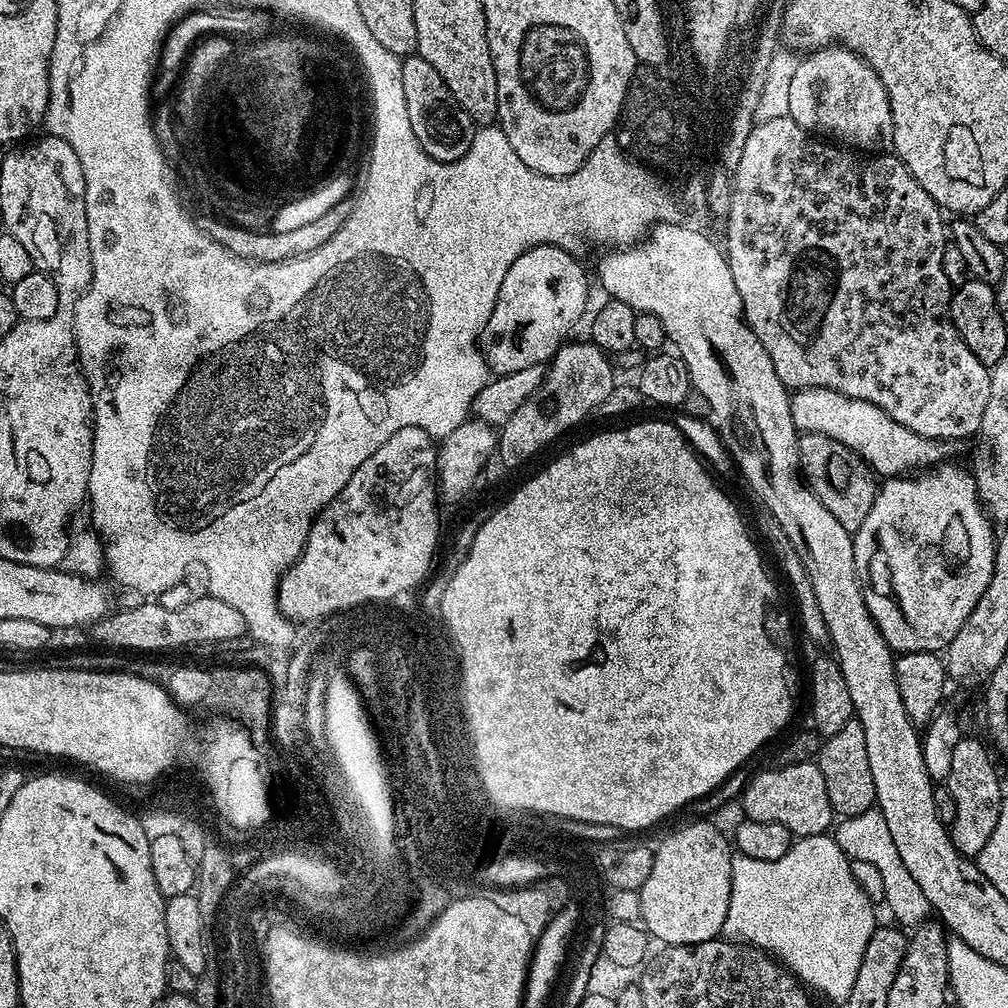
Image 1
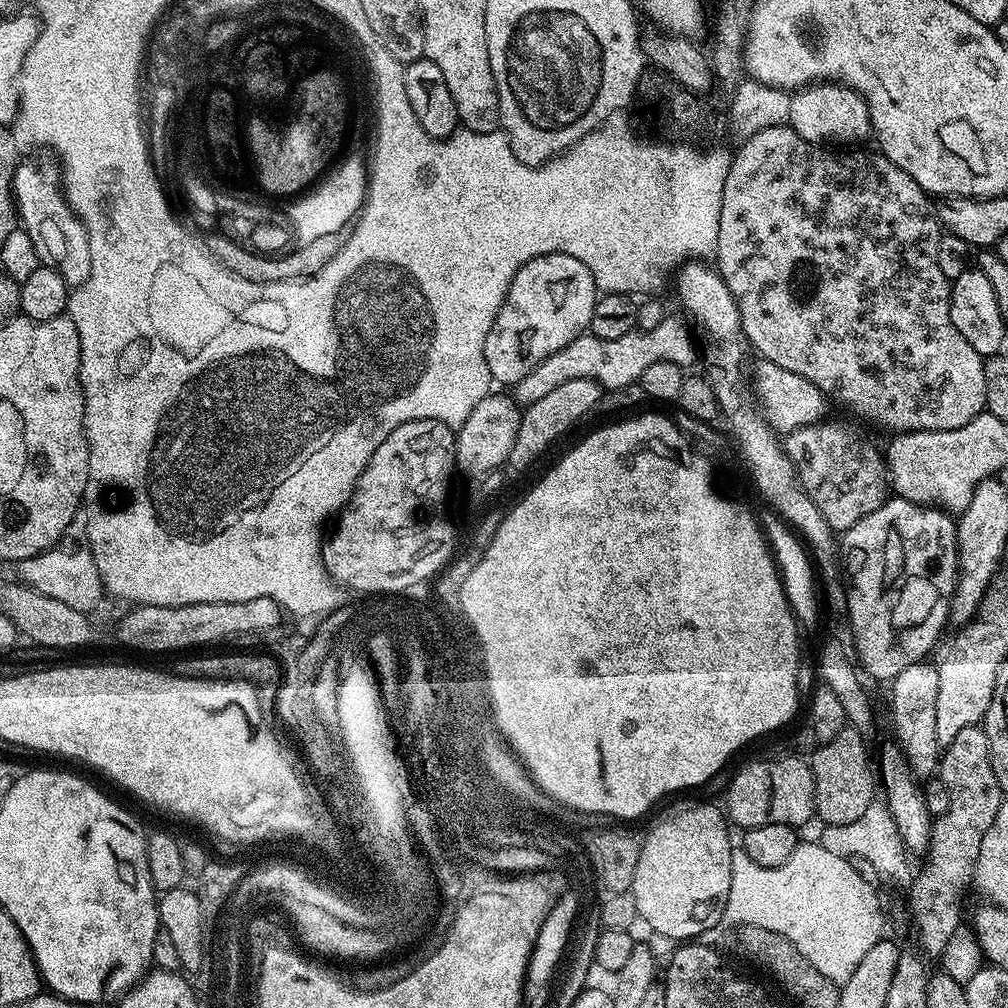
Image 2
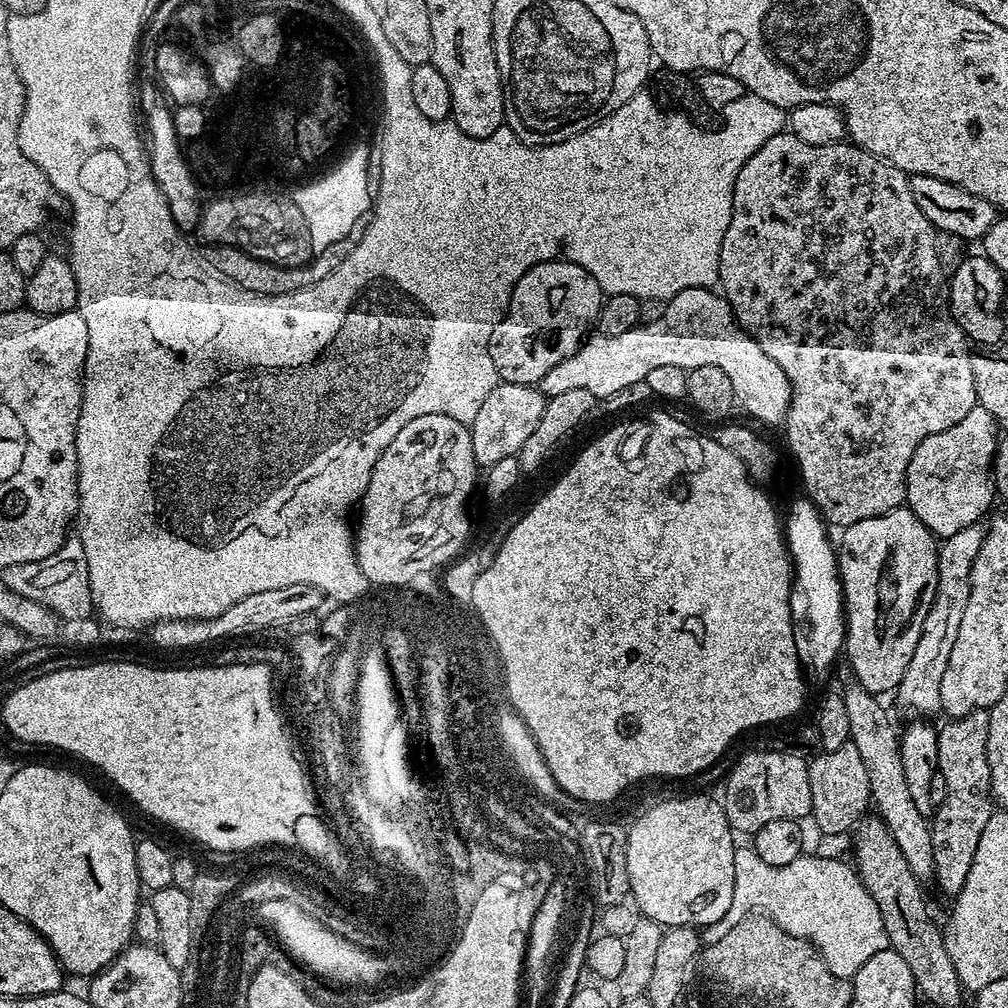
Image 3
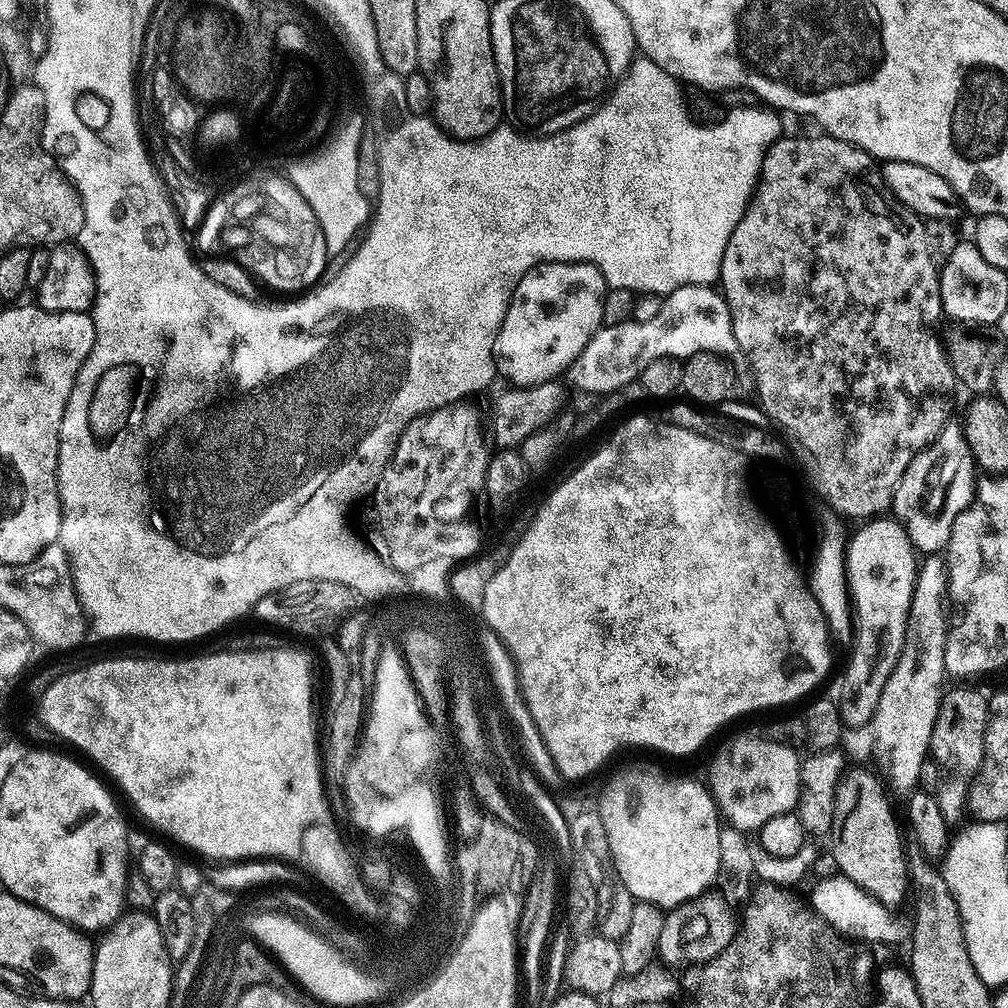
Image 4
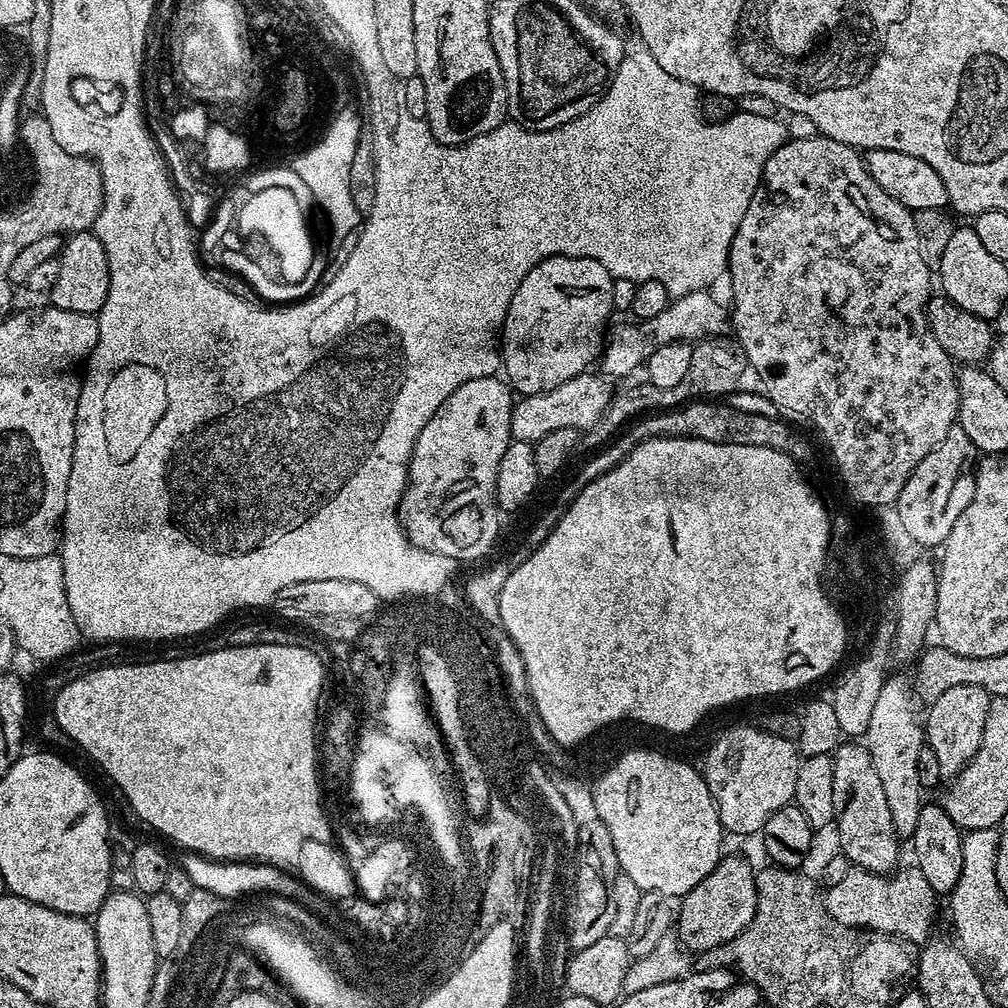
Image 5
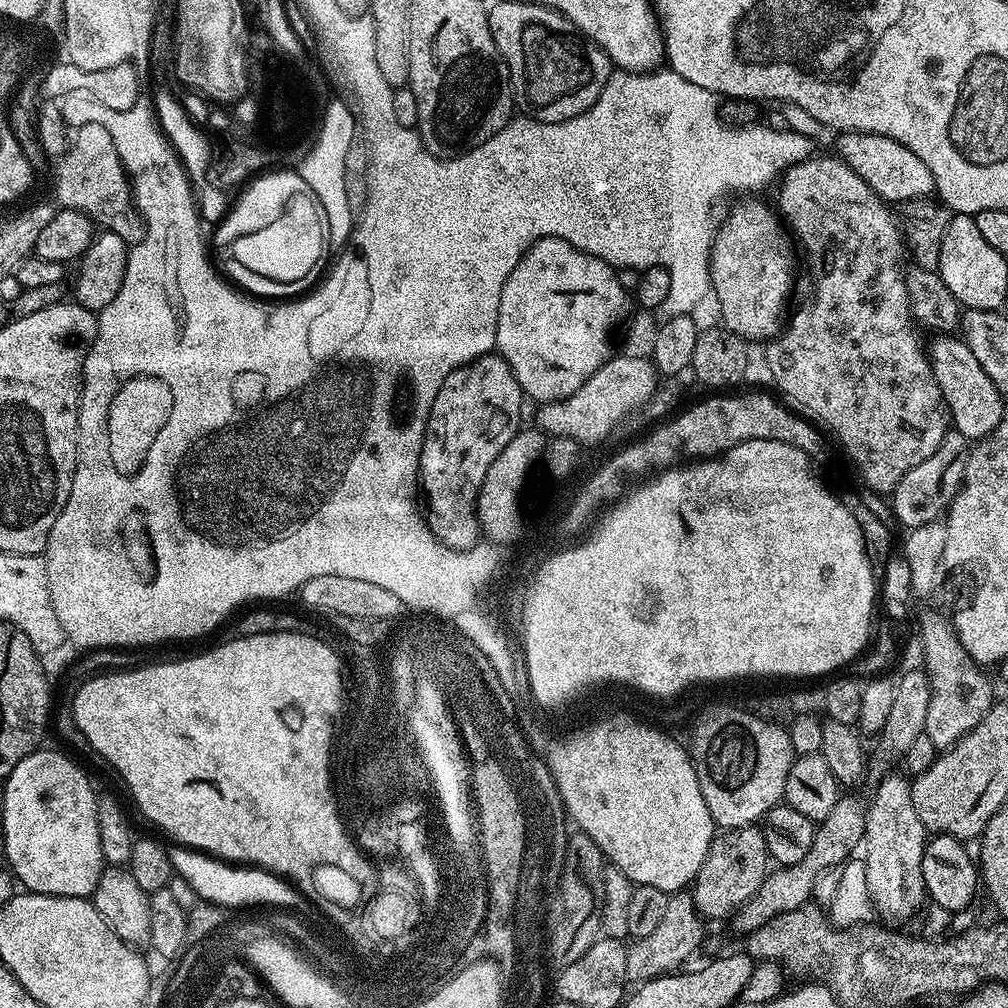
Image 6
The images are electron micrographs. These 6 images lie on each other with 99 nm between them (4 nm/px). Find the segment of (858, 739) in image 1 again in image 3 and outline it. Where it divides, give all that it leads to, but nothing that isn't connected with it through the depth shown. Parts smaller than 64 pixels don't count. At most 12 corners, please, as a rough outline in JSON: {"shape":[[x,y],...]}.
{"shape":[[857,747],[808,760],[810,820],[848,834],[870,808]]}

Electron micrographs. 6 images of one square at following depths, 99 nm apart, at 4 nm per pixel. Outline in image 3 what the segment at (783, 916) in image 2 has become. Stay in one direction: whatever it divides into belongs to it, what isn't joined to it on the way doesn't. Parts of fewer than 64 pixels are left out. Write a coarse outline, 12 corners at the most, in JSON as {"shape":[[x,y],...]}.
{"shape":[[734,854],[718,942],[753,910],[851,978],[889,947],[851,863],[815,854],[766,866]]}

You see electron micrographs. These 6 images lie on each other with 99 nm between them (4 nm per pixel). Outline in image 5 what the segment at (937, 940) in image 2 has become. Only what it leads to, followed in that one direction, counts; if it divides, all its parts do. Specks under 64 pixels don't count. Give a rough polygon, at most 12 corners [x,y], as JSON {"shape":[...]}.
{"shape":[[950,686],[927,705],[926,746],[951,782],[978,754],[992,697]]}

